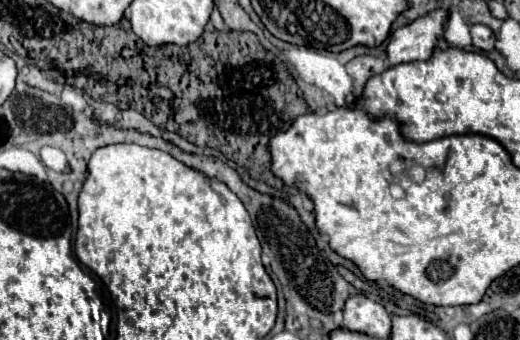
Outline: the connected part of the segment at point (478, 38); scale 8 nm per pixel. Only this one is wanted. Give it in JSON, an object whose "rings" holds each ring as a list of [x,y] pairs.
{"rings":[[[474,24],[474,26],[470,26],[470,34],[472,34],[472,44],[474,44],[476,48],[480,48],[480,50],[484,50],[484,52],[494,50],[494,40],[496,40],[496,36],[494,36],[494,32],[492,32],[488,26],[484,26],[484,24]]]}

